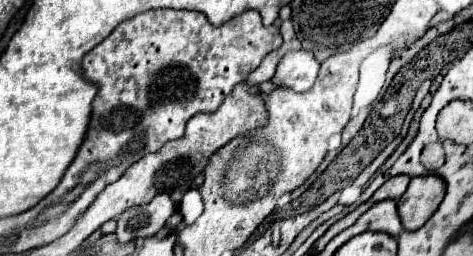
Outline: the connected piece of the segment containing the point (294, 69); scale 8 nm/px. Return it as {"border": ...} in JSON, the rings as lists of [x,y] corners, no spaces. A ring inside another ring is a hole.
{"border":[[[306,49],[290,51],[286,57],[282,57],[274,81],[282,87],[290,87],[294,91],[308,91],[320,71],[320,61],[316,61],[314,53],[308,53]]]}

